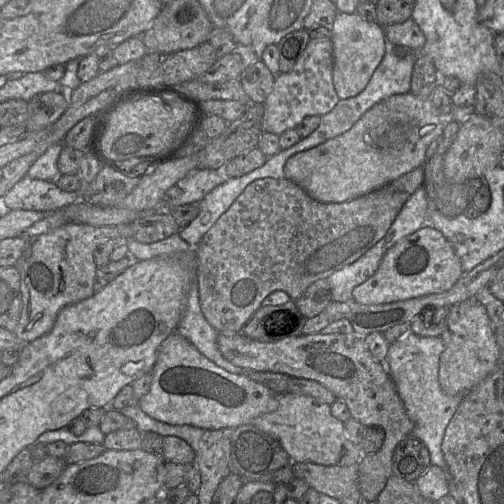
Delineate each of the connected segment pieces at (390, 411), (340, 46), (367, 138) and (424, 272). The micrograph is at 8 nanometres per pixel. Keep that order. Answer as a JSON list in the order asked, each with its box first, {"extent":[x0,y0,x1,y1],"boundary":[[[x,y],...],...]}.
[{"extent":[217,333,414,503],"boundary":[[[219,333],[217,345],[226,360],[244,370],[281,373],[322,384],[337,399],[345,402],[351,418],[366,427],[378,426],[384,430],[382,447],[373,454],[363,455],[358,463],[357,488],[363,498],[374,503],[392,476],[394,450],[399,442],[412,434],[414,423],[406,413],[384,362],[373,357],[364,337],[355,333],[312,334],[284,337],[276,342],[260,342],[242,333]]]},{"extent":[331,12,386,99],"boundary":[[[339,12],[331,26],[333,43],[333,84],[340,99],[354,97],[369,83],[386,52],[386,37],[378,22],[363,19],[358,13]]]},{"extent":[284,93,450,203],"boundary":[[[401,93],[394,94],[374,106],[368,109],[356,122],[355,124],[346,132],[342,133],[339,136],[331,138],[313,148],[308,150],[304,150],[292,155],[286,161],[284,165],[284,173],[285,178],[295,182],[298,184],[310,197],[313,199],[323,202],[323,203],[342,203],[346,201],[350,201],[352,199],[358,198],[365,194],[368,194],[376,189],[381,188],[382,186],[398,179],[402,175],[414,170],[418,167],[423,167],[425,164],[427,157],[426,152],[430,144],[436,141],[443,133],[444,128],[450,121],[449,116],[442,115],[431,103],[429,98],[421,99],[412,93]]]},{"extent":[352,225,464,305],"boundary":[[[424,225],[384,254],[376,272],[352,291],[353,301],[378,305],[449,290],[464,274],[452,244],[437,229]]]}]

